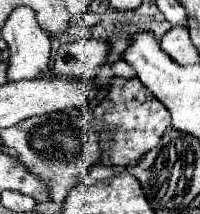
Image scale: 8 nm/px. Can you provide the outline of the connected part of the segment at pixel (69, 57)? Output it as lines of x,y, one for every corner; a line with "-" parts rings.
84,39
76,43
64,43
54,61
54,75
58,77
96,77
100,65
106,63
110,45
104,41

